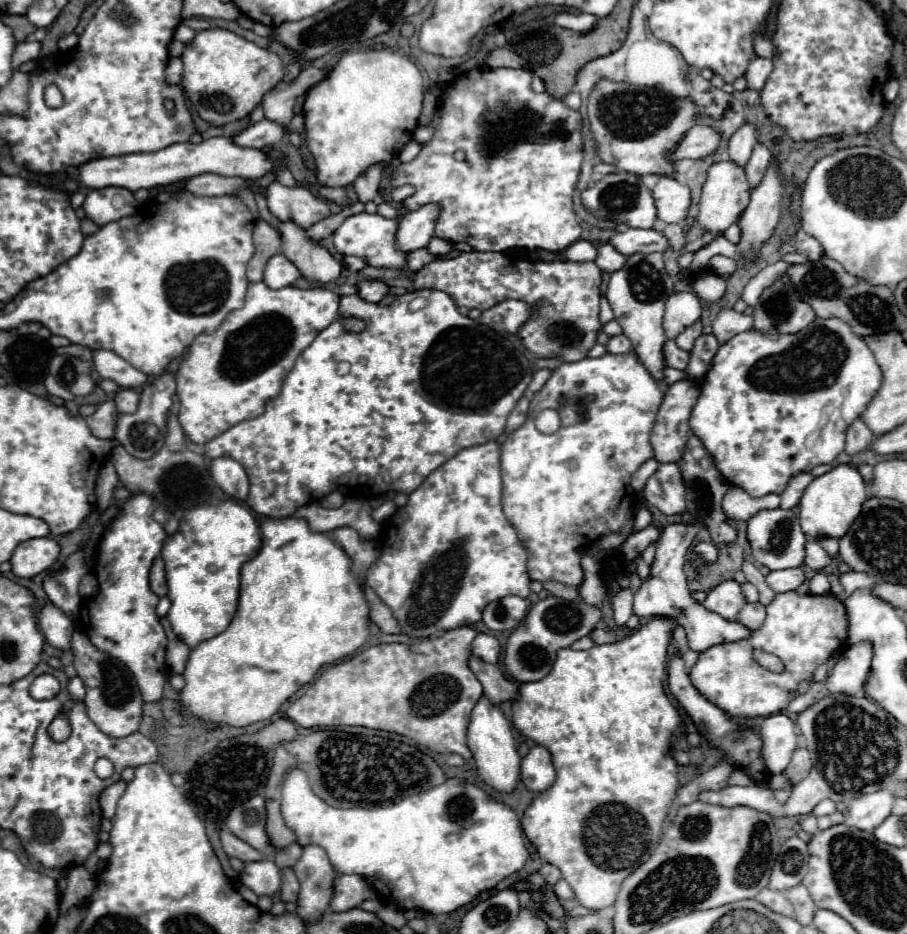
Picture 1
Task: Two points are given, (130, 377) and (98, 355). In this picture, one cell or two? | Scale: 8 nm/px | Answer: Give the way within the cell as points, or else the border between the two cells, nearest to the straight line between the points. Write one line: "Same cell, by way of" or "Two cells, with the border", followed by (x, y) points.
Same cell, by way of (114, 374)

